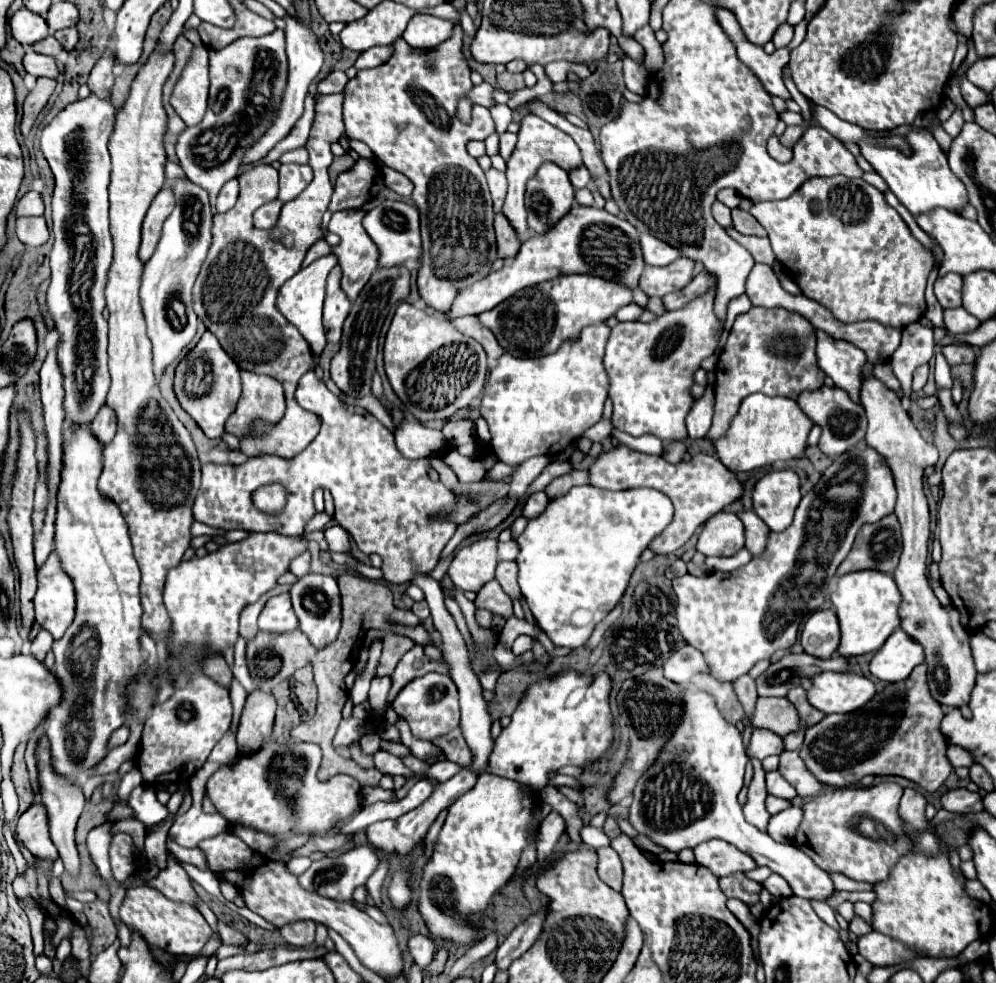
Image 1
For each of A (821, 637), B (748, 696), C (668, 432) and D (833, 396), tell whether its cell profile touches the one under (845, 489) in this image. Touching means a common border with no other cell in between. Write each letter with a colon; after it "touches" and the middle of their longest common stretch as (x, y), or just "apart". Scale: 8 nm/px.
A: touches (812, 612)
B: touches (740, 676)
C: apart
D: touches (847, 450)

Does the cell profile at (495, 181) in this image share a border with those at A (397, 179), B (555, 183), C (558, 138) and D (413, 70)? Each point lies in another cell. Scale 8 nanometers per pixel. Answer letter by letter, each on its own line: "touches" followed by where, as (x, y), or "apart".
A: apart
B: apart
C: touches (506, 191)
D: touches (489, 192)

